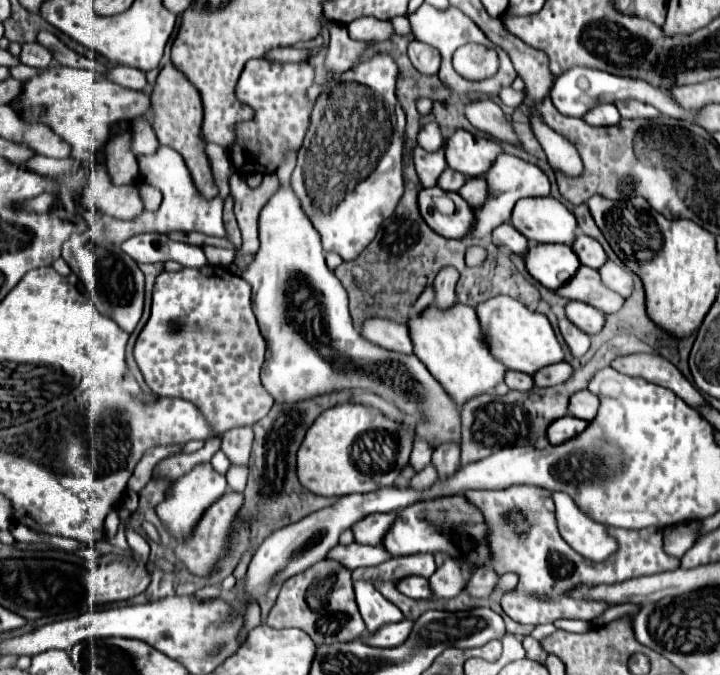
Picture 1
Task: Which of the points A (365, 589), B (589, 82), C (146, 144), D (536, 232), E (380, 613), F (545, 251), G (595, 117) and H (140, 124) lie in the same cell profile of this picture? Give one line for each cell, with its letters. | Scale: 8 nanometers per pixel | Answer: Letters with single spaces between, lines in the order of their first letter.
A E
B
C H
D
F
G

